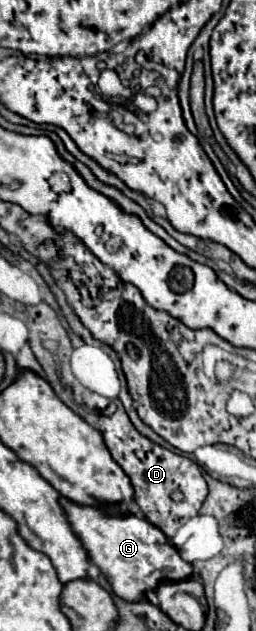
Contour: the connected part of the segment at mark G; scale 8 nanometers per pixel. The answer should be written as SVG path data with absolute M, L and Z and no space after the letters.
M59 498L67 520L81 540L89 562L95 564L109 580L113 592L129 602L137 602L145 596L147 590L157 588L161 580L183 580L193 574L193 568L177 556L177 550L169 544L167 536L149 524L145 518L135 514L129 516L111 516L95 506L81 506L67 498Z

